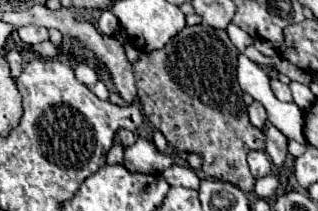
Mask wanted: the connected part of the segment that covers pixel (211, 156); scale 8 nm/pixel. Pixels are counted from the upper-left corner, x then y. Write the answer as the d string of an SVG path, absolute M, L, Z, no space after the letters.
M196 24L182 28L164 48L148 52L140 60L136 60L134 78L138 100L152 126L162 130L166 140L176 150L198 152L204 158L204 174L224 182L232 182L234 186L244 190L244 170L248 168L246 154L250 150L264 150L266 138L262 130L254 128L246 116L246 104L236 80L236 58L238 50L230 42L226 30L216 30L208 24Z

